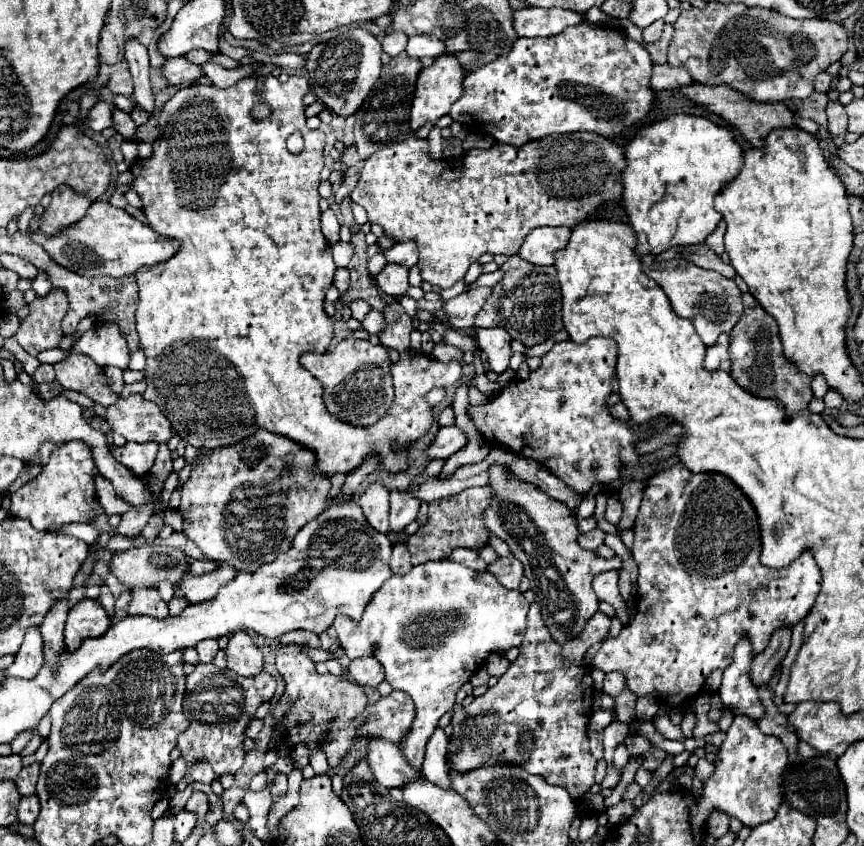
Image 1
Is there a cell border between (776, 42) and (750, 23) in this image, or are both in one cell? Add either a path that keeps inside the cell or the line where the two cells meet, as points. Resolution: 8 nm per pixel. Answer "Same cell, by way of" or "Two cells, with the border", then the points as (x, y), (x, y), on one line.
Same cell, by way of (764, 39)

